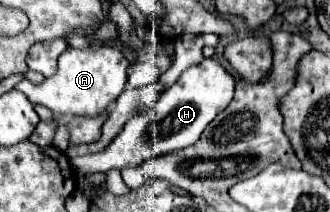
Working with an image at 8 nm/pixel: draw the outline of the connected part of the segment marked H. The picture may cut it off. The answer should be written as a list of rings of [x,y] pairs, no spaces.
[[[206,58],[200,64],[188,68],[178,78],[178,82],[170,86],[150,110],[144,110],[142,114],[130,118],[124,124],[122,132],[106,146],[106,150],[90,156],[74,158],[70,164],[78,174],[108,172],[112,168],[124,170],[124,168],[140,166],[150,158],[188,148],[198,142],[198,138],[202,136],[206,126],[216,118],[216,114],[230,104],[234,86],[236,86],[234,78],[216,60]]]

